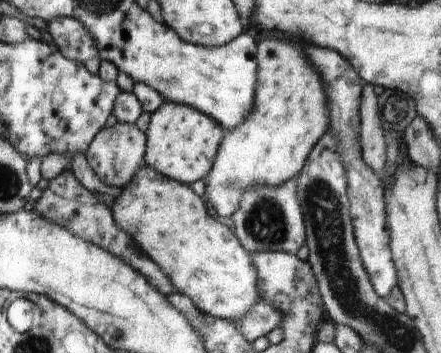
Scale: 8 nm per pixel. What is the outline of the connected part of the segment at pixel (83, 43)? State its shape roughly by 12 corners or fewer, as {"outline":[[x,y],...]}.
{"outline":[[56,17],[47,26],[69,60],[99,59],[99,44],[77,18]]}

